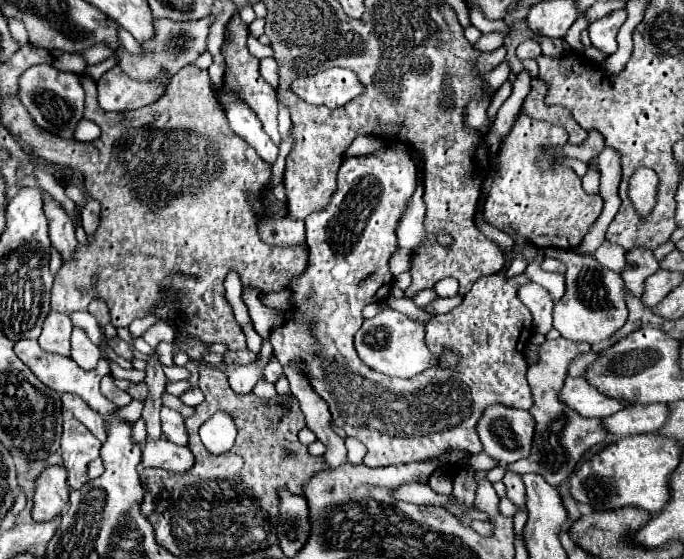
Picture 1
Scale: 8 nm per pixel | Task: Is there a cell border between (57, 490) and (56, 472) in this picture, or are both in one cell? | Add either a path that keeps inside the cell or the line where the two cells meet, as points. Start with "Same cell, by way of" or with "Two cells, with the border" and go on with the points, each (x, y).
Same cell, by way of (59, 481)

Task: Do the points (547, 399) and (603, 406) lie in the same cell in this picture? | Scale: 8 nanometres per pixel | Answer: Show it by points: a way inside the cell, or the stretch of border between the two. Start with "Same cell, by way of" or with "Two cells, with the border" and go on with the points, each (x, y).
Two cells, with the border (568, 376), (558, 394), (562, 404), (567, 404), (574, 412), (578, 413), (578, 416), (594, 417), (602, 420)

